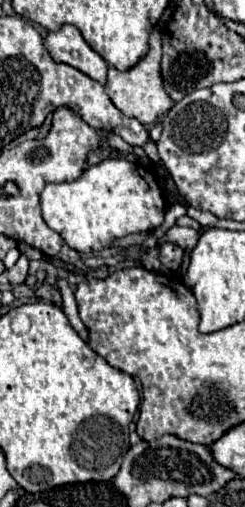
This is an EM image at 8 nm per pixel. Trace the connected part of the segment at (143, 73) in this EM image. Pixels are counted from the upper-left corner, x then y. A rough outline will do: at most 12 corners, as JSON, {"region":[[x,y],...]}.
{"region":[[161,32],[147,56],[119,72],[109,66],[113,104],[143,126],[173,100],[161,78]]}

